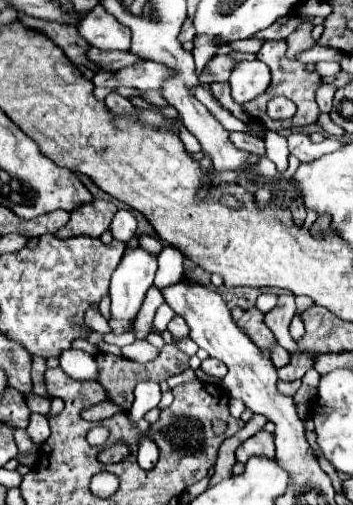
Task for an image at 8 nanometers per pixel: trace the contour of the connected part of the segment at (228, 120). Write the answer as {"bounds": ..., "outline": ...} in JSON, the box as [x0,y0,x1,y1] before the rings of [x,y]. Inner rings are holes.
{"bounds":[194,87,250,133],"outline":[[[196,87],[196,89],[194,89],[194,95],[200,97],[200,101],[202,101],[204,105],[208,105],[208,109],[212,109],[212,113],[216,113],[218,121],[220,121],[228,131],[244,131],[244,133],[250,133],[250,127],[248,127],[246,123],[238,121],[230,111],[226,111],[214,97],[210,97],[208,91],[204,91],[202,87]]]}

